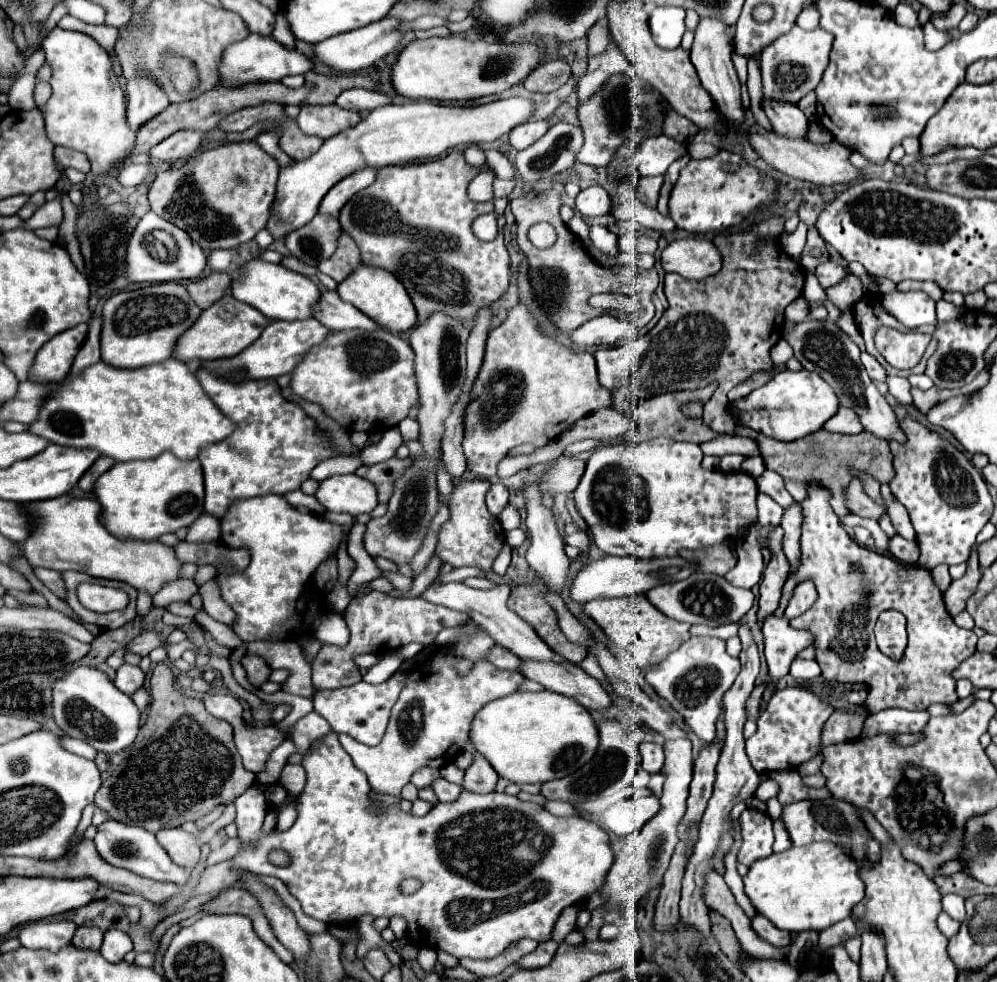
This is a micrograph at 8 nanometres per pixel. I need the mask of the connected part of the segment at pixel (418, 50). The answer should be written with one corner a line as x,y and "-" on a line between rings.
448,35
448,37
430,37
430,39
414,39
408,43
400,53
396,63
392,65
390,81
398,95
408,99
432,99
432,101
470,101
484,95
494,95
504,89
510,89
512,85
520,83
540,61
542,51
536,45
502,45
502,43
486,43
486,39
468,41
460,35

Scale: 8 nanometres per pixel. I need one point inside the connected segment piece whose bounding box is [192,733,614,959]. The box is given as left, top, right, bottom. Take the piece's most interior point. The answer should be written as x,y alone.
346,861

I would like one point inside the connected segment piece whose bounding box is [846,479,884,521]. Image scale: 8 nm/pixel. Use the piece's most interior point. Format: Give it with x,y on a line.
856,499

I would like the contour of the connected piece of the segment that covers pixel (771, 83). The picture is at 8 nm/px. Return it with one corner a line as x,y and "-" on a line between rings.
792,27
786,35
772,41
772,45
762,49
762,91
766,97
774,97
780,101
800,101
804,93
810,93
820,83
820,77
828,65
828,55
832,49
832,35
826,29
802,31
800,27

